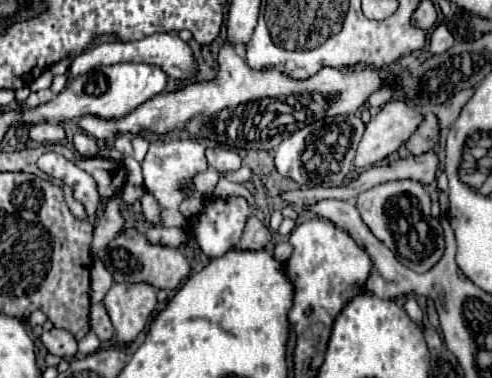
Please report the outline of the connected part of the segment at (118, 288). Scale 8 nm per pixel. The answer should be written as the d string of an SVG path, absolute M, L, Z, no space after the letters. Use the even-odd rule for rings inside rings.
M113 284L103 298L107 314L115 326L119 342L133 342L149 322L157 306L155 288L149 284Z

